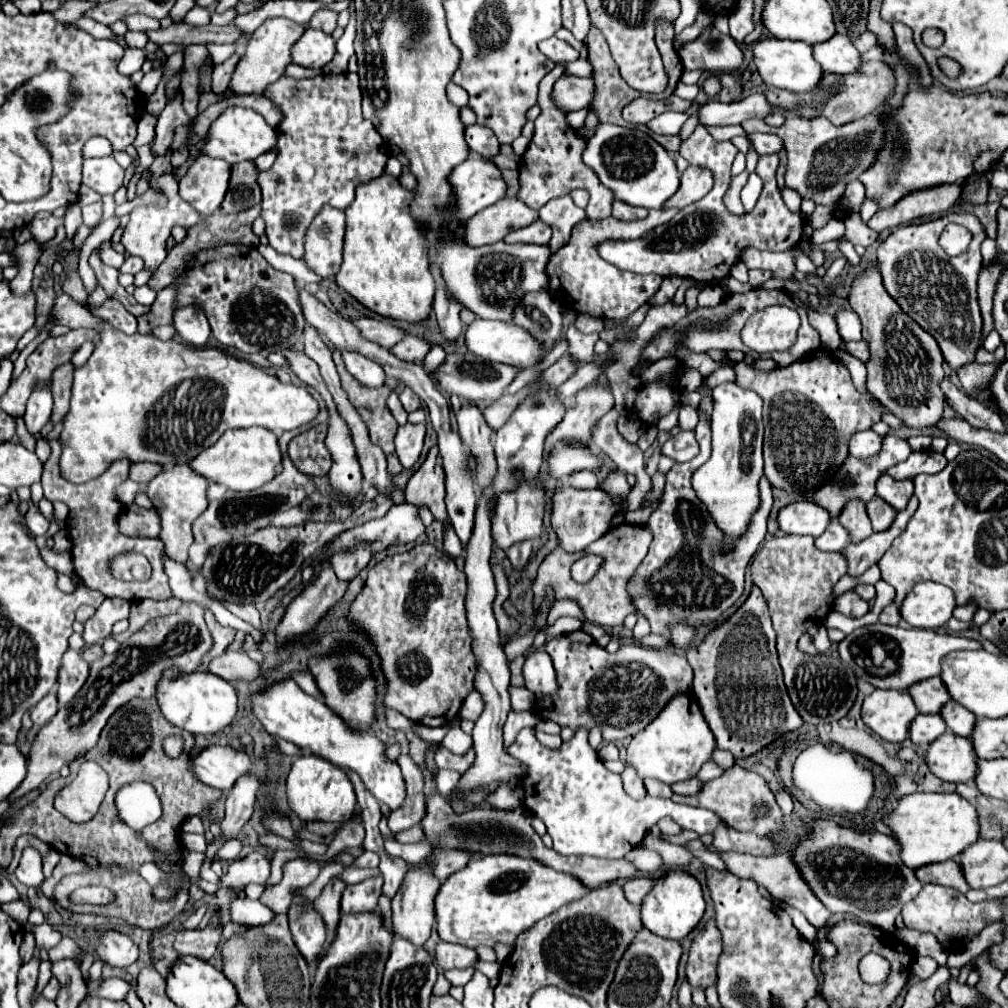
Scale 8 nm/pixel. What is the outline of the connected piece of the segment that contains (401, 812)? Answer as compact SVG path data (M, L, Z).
M401 755L397 759L405 783L407 783L407 799L403 803L403 807L391 811L391 815L387 817L387 825L393 833L397 831L405 831L417 823L421 823L423 815L425 815L425 795L423 795L423 773L421 769L413 763L413 759L409 755Z

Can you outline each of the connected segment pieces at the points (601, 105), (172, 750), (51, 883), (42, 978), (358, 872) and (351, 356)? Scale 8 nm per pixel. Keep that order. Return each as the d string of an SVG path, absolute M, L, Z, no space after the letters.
M591 27L587 45L589 45L587 59L593 65L593 77L595 77L595 99L591 107L597 111L601 123L625 125L621 109L633 99L641 97L643 93L637 93L631 87L627 87L609 53L609 45L605 43L605 37L601 35L599 29Z
M167 737L163 741L163 747L165 747L167 757L179 757L183 751L183 739L181 737Z
M63 855L61 861L57 863L57 867L53 869L51 877L47 877L45 883L43 883L43 893L45 893L45 897L53 899L53 887L55 887L65 875L71 875L71 873L75 873L75 871L87 871L87 865L81 863L79 859L71 857L71 855Z
M41 961L41 969L39 969L39 981L37 981L37 989L35 989L35 995L33 999L37 997L39 991L43 991L43 987L47 985L47 981L53 977L51 973L51 961Z
M347 867L339 879L345 881L345 883L359 883L359 881L365 881L369 877L377 877L379 875L379 869L355 869L355 867Z
M343 351L343 361L347 365L347 371L365 387L381 387L385 385L385 375L383 375L383 367L379 367L379 363L353 353L353 351Z

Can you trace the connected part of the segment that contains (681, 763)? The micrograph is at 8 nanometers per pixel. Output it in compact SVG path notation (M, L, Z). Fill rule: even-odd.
M675 695L663 711L647 725L647 729L639 731L627 751L627 763L631 763L641 779L653 777L663 783L677 783L685 781L697 775L703 763L711 759L711 753L715 749L715 737L711 735L711 729L707 727L707 721L703 719L703 713L699 711L699 701L691 695Z

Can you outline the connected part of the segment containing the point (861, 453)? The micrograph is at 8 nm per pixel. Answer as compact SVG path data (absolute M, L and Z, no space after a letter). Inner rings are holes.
M867 429L867 431L855 433L851 437L851 441L849 441L849 453L853 457L857 457L857 459L869 459L869 457L879 455L881 443L883 443L883 437L877 435L875 431Z

